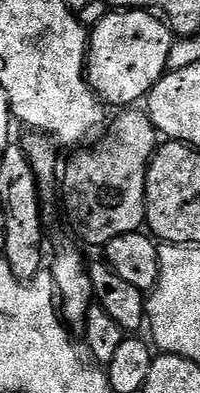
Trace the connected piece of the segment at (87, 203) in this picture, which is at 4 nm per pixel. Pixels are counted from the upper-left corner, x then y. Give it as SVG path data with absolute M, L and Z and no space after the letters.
M129 109L113 131L94 148L75 156L61 177L61 203L76 235L85 243L104 247L115 237L140 230L145 223L146 173L159 146L159 133L146 112Z

